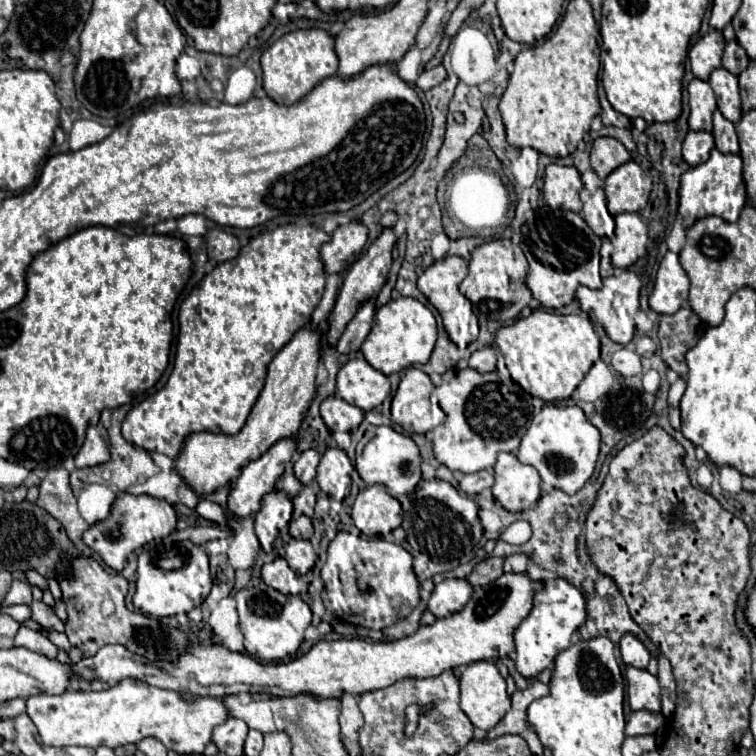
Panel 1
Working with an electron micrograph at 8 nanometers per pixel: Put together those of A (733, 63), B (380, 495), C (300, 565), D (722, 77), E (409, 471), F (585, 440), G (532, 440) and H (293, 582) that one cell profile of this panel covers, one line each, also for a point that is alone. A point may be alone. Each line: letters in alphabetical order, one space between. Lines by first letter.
A
B
C
D
E
F G
H

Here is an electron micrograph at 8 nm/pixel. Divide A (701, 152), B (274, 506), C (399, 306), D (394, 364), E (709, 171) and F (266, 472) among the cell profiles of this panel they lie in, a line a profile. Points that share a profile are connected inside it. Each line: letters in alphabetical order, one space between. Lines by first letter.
A
B
C D
E
F

